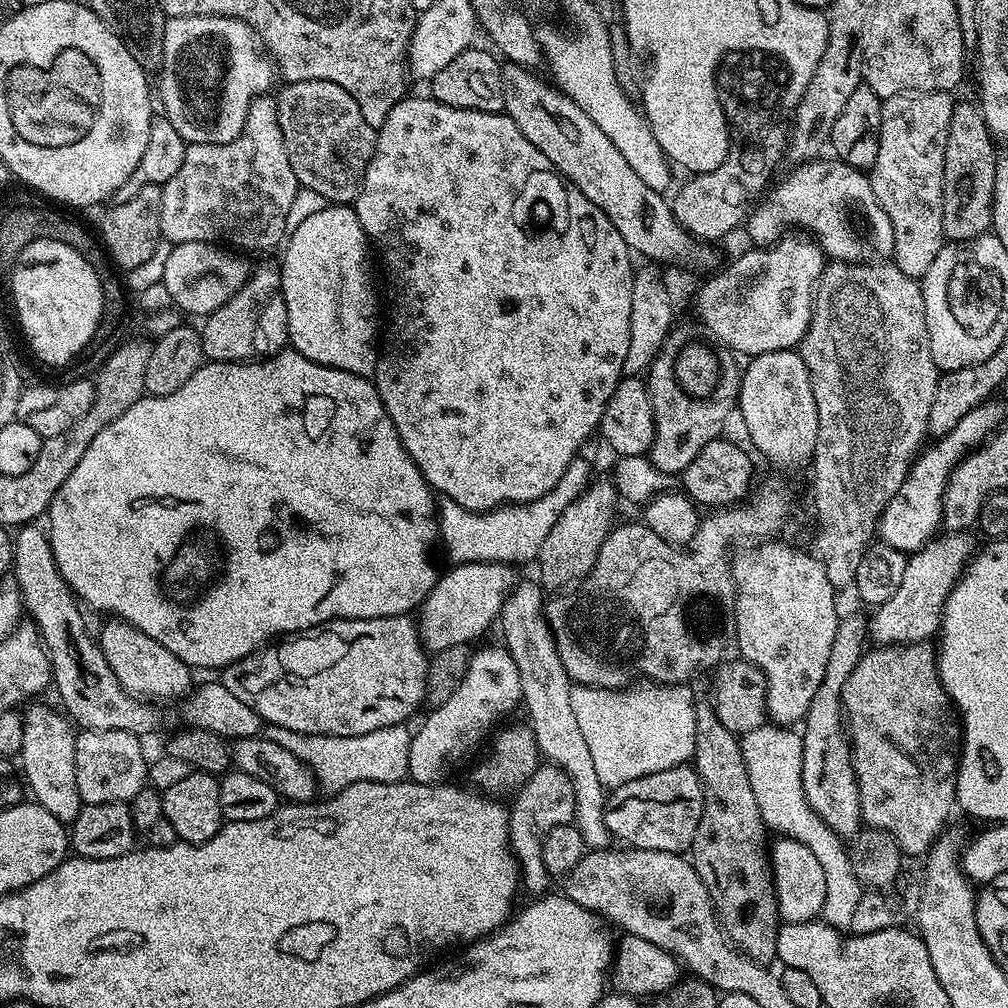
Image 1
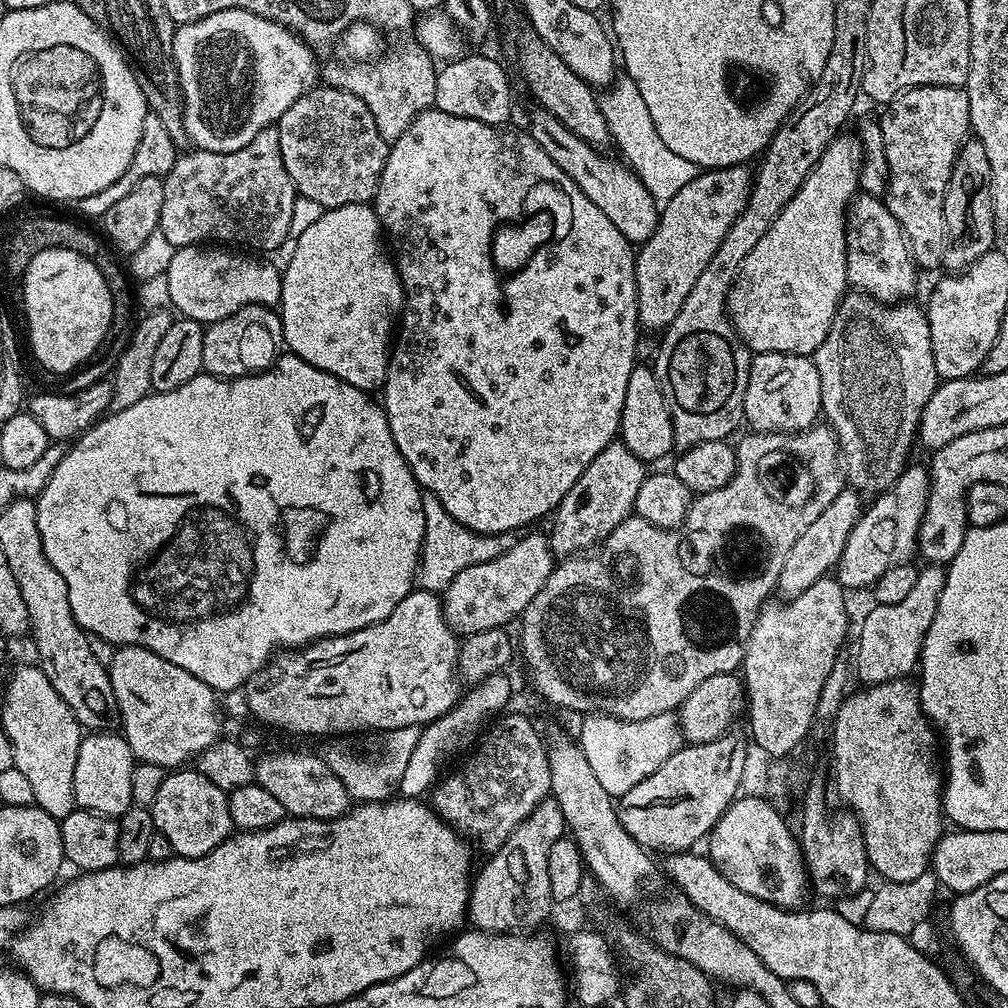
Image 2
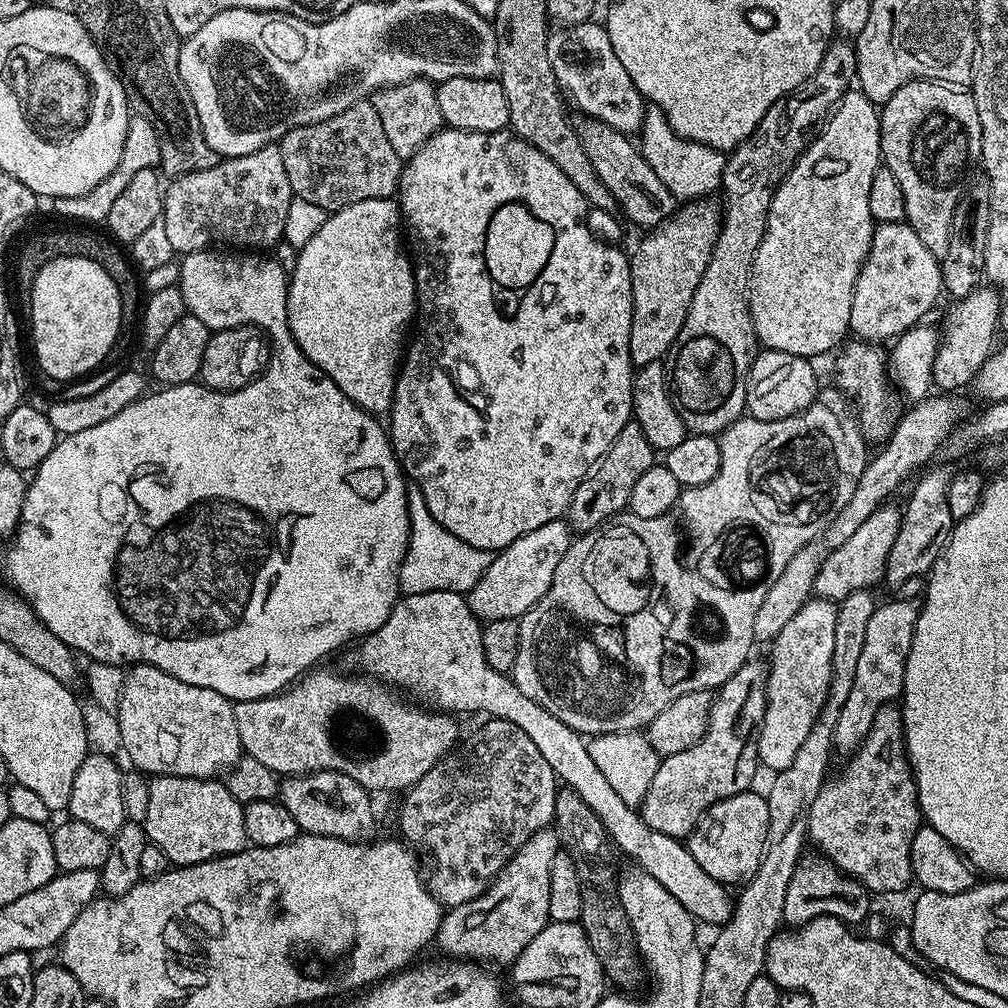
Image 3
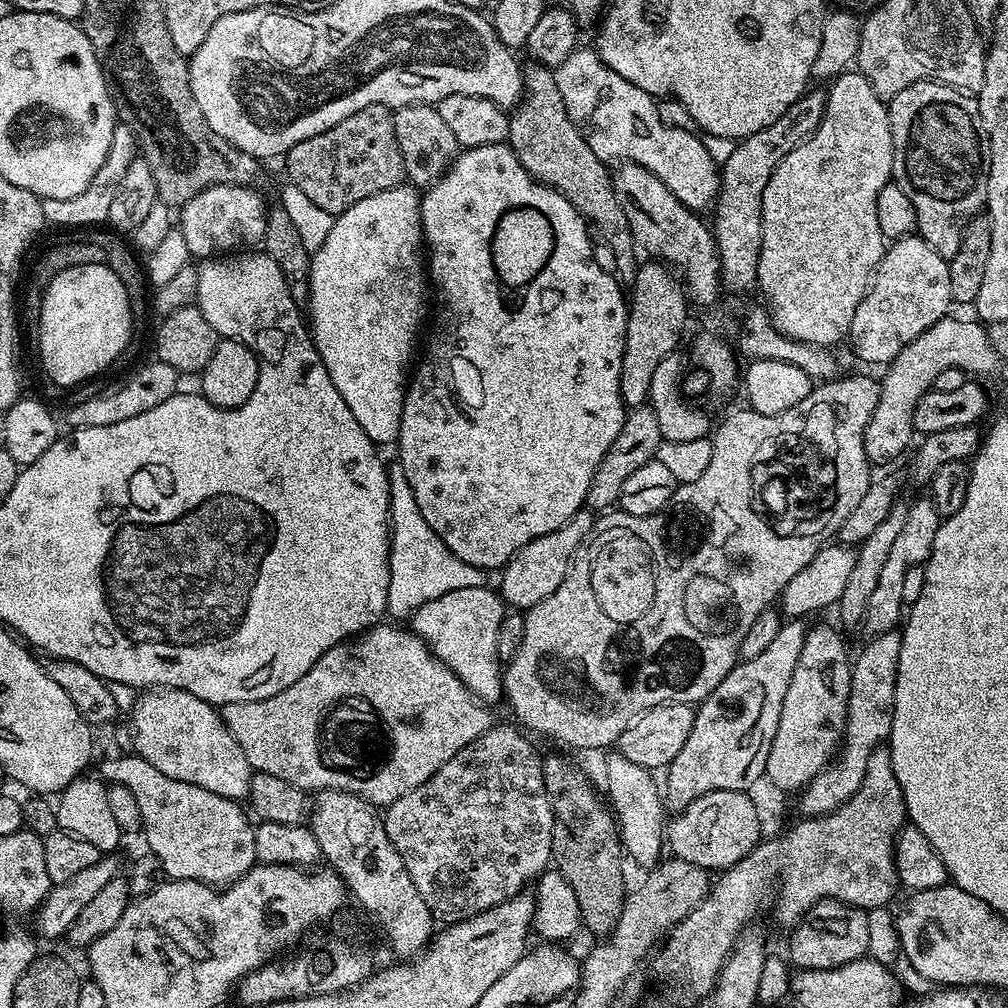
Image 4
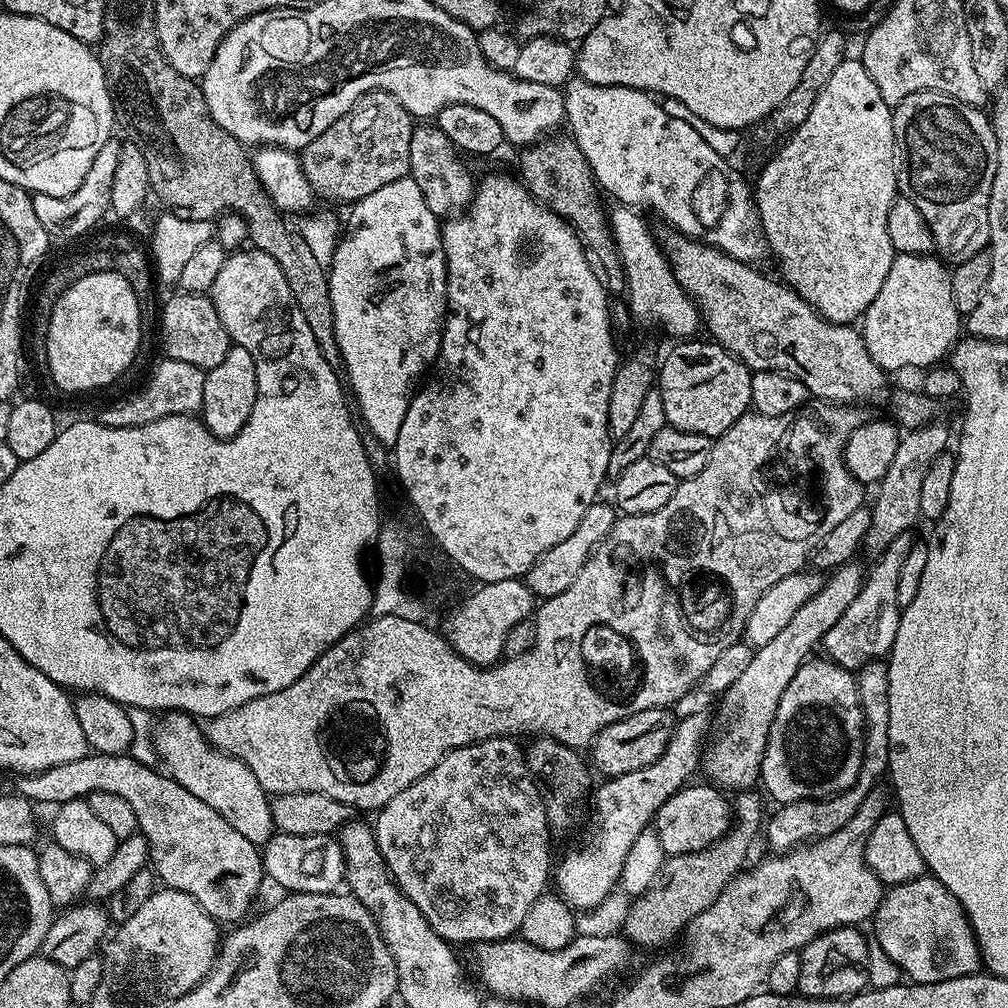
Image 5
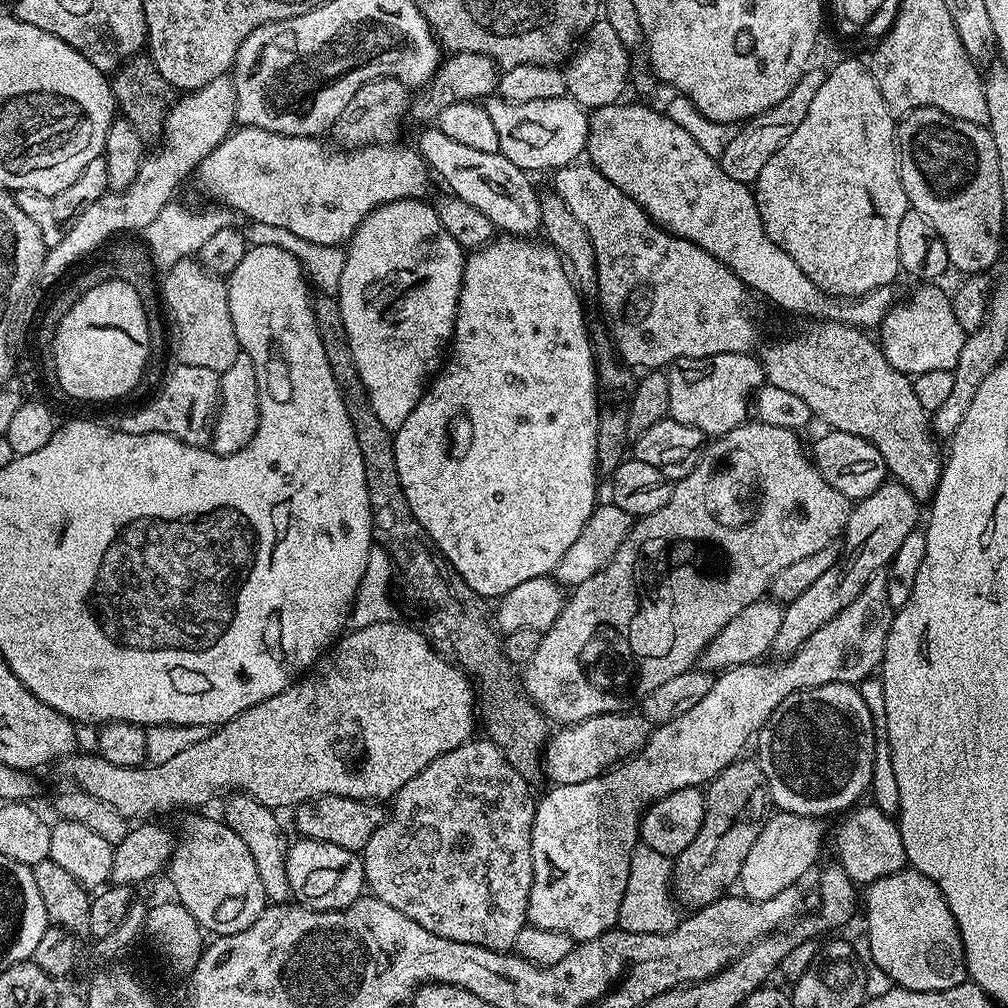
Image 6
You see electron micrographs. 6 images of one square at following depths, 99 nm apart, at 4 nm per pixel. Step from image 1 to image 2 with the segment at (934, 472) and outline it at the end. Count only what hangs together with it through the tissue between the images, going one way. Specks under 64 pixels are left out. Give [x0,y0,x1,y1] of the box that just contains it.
[834,462,929,589]

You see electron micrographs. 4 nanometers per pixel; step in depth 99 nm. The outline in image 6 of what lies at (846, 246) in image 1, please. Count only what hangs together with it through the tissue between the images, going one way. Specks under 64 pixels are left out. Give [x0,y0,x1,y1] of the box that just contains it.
[878,282,966,378]

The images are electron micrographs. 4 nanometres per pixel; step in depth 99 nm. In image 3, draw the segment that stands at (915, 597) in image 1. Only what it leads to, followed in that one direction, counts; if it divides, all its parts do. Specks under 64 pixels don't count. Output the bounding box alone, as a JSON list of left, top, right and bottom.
[832,598,920,758]

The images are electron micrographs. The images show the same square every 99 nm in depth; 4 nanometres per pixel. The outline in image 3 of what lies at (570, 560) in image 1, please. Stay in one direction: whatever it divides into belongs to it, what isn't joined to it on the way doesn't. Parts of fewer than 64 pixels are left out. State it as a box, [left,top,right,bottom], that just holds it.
[566,422,658,533]

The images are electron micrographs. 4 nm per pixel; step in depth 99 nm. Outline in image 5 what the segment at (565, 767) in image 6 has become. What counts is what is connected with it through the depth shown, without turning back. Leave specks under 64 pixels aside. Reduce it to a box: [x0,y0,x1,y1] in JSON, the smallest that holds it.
[590,708,678,778]

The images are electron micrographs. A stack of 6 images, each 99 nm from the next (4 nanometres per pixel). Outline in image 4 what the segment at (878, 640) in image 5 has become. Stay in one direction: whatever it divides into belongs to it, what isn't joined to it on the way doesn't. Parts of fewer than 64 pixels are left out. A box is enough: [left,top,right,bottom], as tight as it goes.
[863,498,942,634]

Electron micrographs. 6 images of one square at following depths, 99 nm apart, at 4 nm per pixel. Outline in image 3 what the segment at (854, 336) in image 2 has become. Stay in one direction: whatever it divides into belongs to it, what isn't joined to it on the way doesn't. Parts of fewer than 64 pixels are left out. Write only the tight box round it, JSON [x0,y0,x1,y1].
[834,342,898,446]

